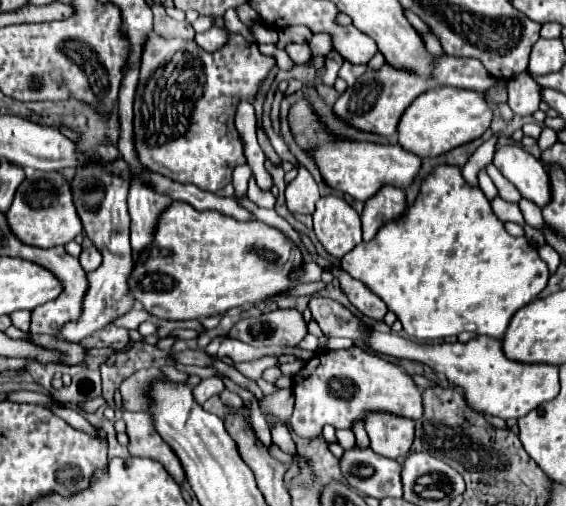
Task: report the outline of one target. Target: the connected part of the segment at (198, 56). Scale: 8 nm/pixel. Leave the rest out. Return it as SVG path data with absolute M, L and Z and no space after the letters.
M155 32L143 44L139 64L139 84L135 92L133 142L137 158L143 166L175 182L195 184L201 190L219 192L231 182L233 168L245 164L243 144L235 130L235 110L241 100L251 102L259 84L267 78L275 60L263 56L257 44L249 44L241 34L231 34L227 46L217 52L205 52L193 40L163 40Z

